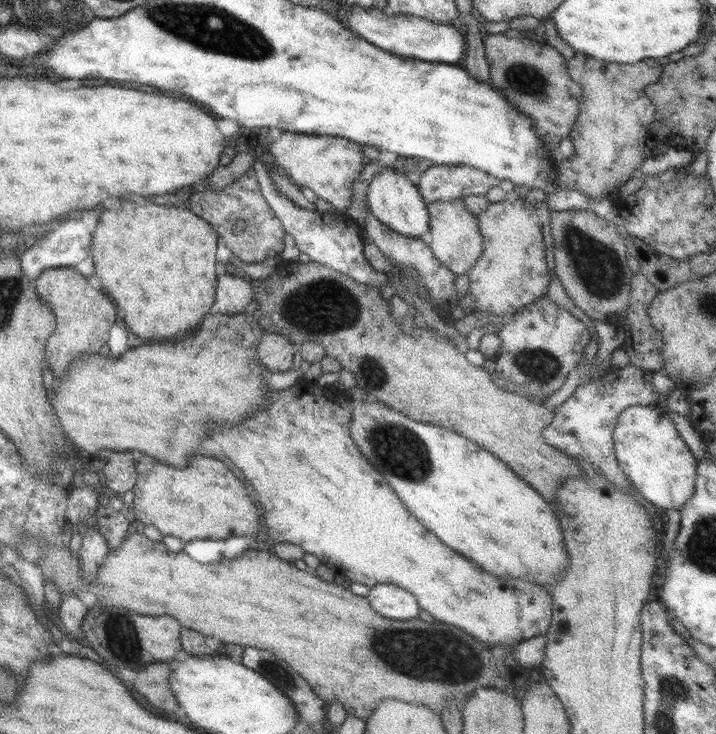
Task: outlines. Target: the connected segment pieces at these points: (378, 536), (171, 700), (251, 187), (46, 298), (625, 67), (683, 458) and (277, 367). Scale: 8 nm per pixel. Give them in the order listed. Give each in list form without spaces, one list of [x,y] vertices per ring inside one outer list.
[[[302,378],[299,379],[293,386],[287,389],[282,389],[281,392],[273,392],[269,398],[269,406],[255,414],[253,418],[247,418],[243,424],[239,424],[237,428],[231,426],[213,426],[209,438],[219,442],[219,446],[223,448],[225,456],[241,470],[243,478],[251,484],[257,502],[261,504],[261,514],[263,514],[263,530],[268,534],[268,538],[274,543],[289,542],[297,544],[303,548],[303,552],[309,552],[310,555],[316,556],[320,564],[331,569],[334,575],[345,576],[351,583],[360,583],[367,587],[377,584],[393,584],[399,586],[407,593],[411,593],[417,601],[420,610],[431,614],[435,618],[434,621],[455,626],[458,629],[464,630],[467,634],[474,636],[481,642],[492,644],[516,645],[528,638],[545,635],[549,628],[552,614],[552,596],[548,587],[537,587],[527,579],[515,578],[493,578],[491,574],[485,574],[477,564],[469,564],[467,558],[455,553],[451,548],[445,546],[432,532],[429,532],[423,524],[421,524],[409,511],[403,506],[401,499],[393,492],[387,479],[374,466],[363,462],[365,458],[361,456],[361,451],[353,442],[349,434],[349,425],[352,415],[353,402],[349,394],[339,387],[334,385],[313,384],[313,382],[305,382]]]
[[[159,661],[136,671],[133,690],[145,699],[147,704],[165,712],[175,712],[179,703],[169,690],[169,675],[172,663]]]
[[[252,169],[233,179],[219,190],[205,190],[191,194],[189,209],[214,228],[224,245],[238,258],[240,264],[261,263],[265,258],[277,257],[283,250],[284,230],[268,202],[261,194],[257,177]]]
[[[74,267],[47,268],[34,281],[38,298],[50,306],[56,320],[54,331],[45,343],[45,364],[55,378],[63,378],[73,358],[99,352],[107,342],[118,310],[106,294],[94,289]]]
[[[581,52],[566,61],[567,75],[577,82],[581,88],[579,97],[579,113],[568,138],[573,144],[573,154],[565,160],[558,159],[554,162],[556,175],[552,180],[552,188],[561,190],[577,190],[586,198],[604,198],[612,192],[615,186],[623,185],[647,158],[654,156],[655,146],[651,141],[650,122],[655,110],[649,98],[643,94],[643,88],[655,83],[661,75],[661,66],[656,59],[643,59],[633,64],[617,64],[615,62],[599,62],[595,58],[585,58]]]
[[[656,404],[626,406],[618,414],[612,432],[612,441],[619,468],[645,500],[661,510],[678,511],[691,498],[695,488],[697,463],[681,437],[677,435],[670,413],[665,409],[657,408]]]
[[[269,331],[261,335],[257,352],[259,362],[271,372],[289,370],[295,354],[293,343],[285,335]]]

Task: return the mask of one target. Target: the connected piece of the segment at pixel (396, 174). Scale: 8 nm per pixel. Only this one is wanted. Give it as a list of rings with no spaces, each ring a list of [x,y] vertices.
[[[386,168],[375,175],[366,190],[366,204],[371,215],[393,232],[401,236],[422,238],[428,230],[429,216],[425,201],[418,195],[417,187],[413,185],[404,173],[392,168]]]

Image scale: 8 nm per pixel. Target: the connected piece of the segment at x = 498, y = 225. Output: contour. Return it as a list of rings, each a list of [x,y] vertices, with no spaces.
[[[510,197],[487,206],[479,215],[483,250],[468,270],[468,288],[474,298],[472,310],[489,314],[511,315],[546,292],[549,282],[545,246],[541,239],[541,217],[527,201]]]

